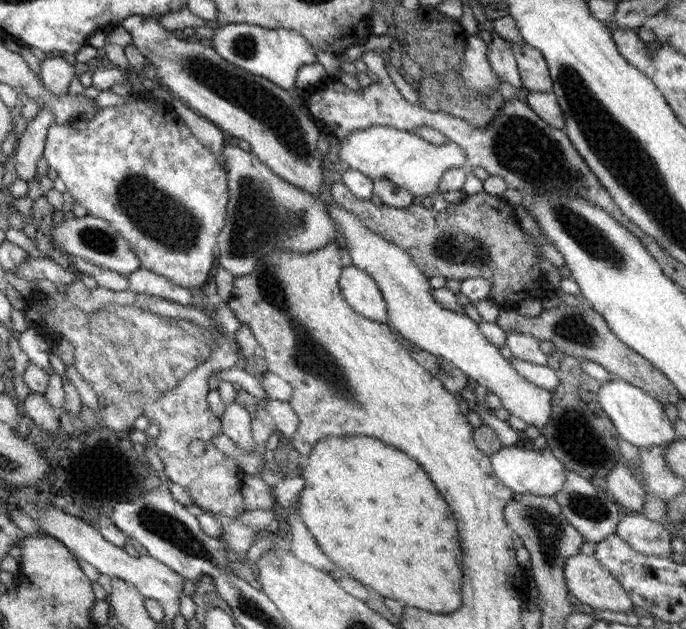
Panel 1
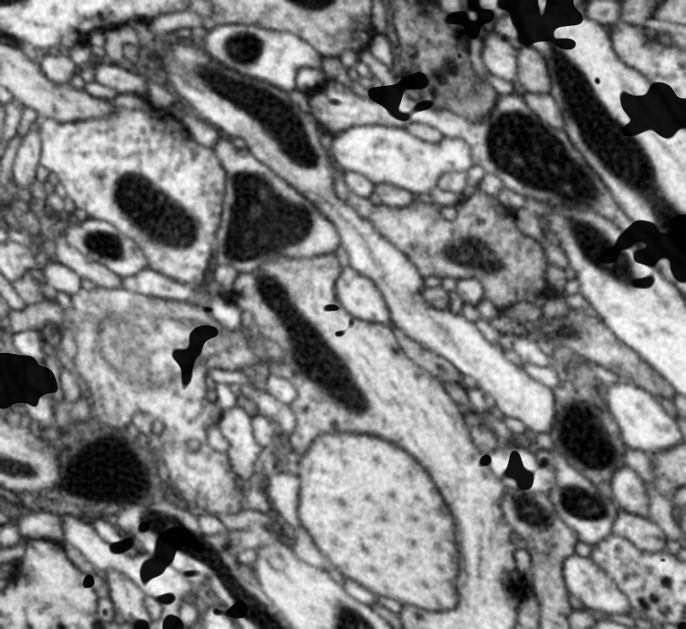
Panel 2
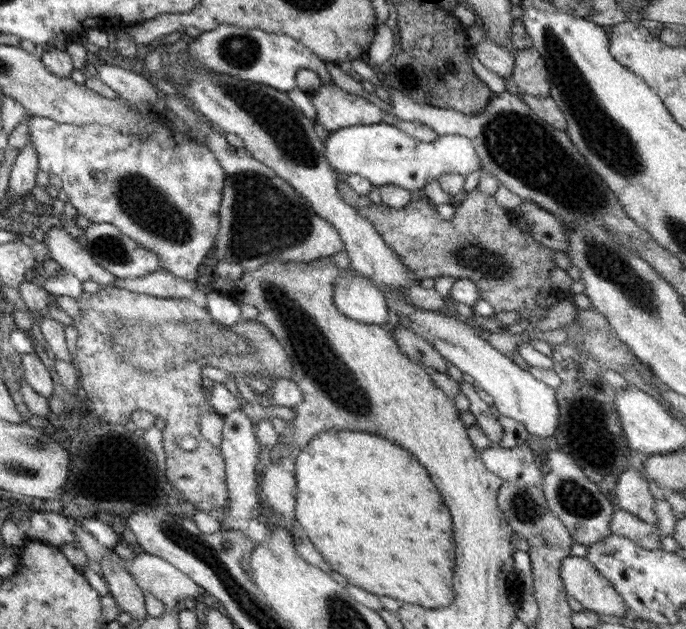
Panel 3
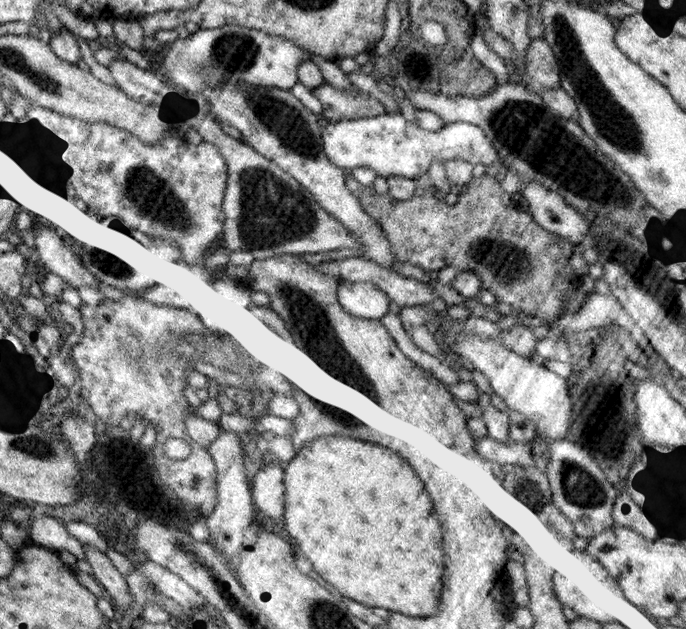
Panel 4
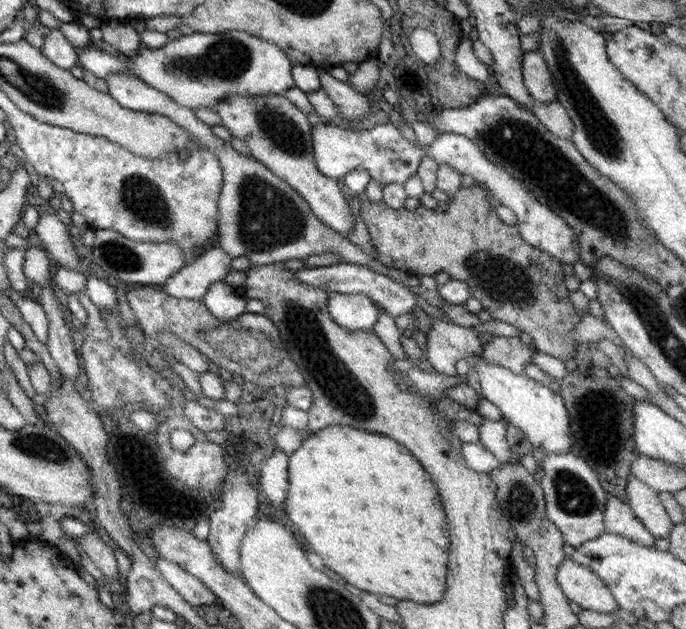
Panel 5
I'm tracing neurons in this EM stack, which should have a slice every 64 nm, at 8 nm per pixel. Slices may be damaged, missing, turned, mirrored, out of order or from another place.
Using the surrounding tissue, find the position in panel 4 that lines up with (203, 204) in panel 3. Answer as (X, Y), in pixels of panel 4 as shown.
(208, 197)

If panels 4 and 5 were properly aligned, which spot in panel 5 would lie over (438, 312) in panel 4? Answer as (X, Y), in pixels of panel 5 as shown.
(433, 318)

